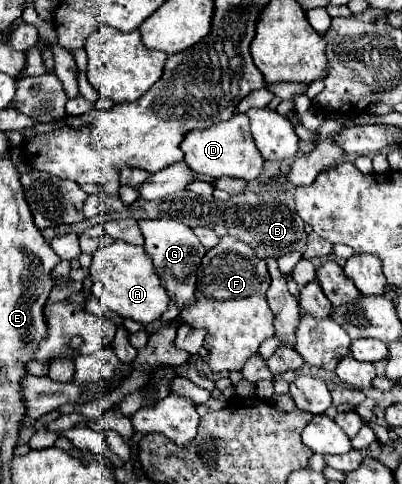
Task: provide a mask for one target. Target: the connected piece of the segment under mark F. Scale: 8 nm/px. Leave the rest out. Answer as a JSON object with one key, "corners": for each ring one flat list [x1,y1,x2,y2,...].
{"corners":[[222,237,216,247,206,251,202,265,198,269,198,283,196,283,196,305,186,307,180,317,184,323,192,327,204,327,208,331,204,339,204,349,208,351,208,365,214,373,230,373,230,371,240,371,244,367,244,361,248,361,264,343,266,339,274,337,272,329,272,311,266,301,266,291,268,291,268,267,264,261,256,255,252,247,246,243,234,239,234,237]]}

